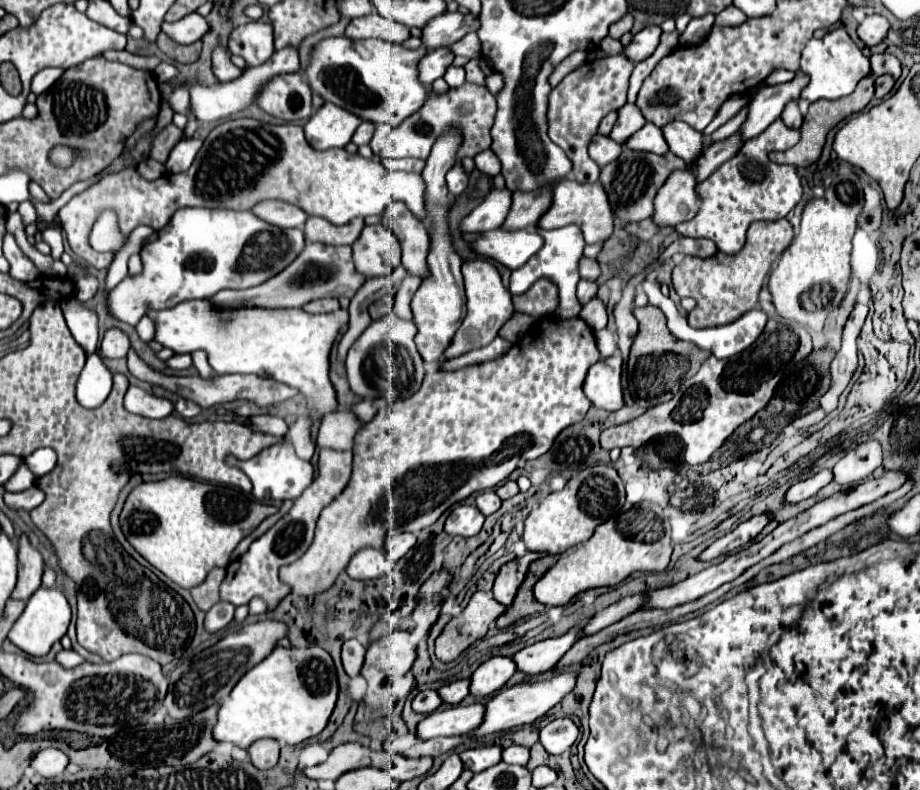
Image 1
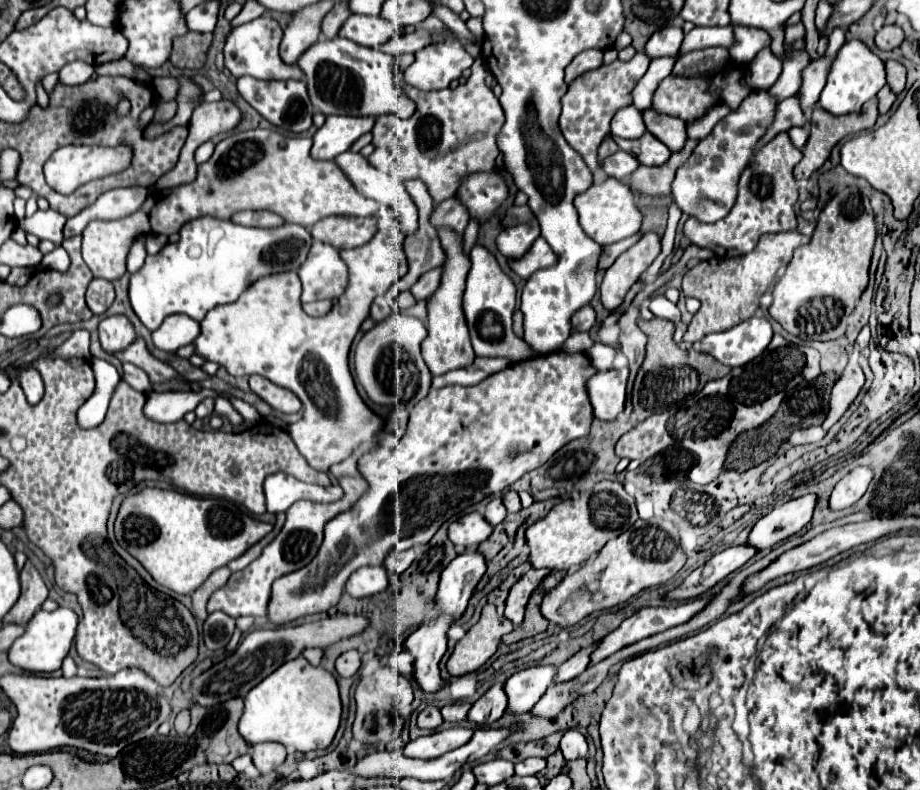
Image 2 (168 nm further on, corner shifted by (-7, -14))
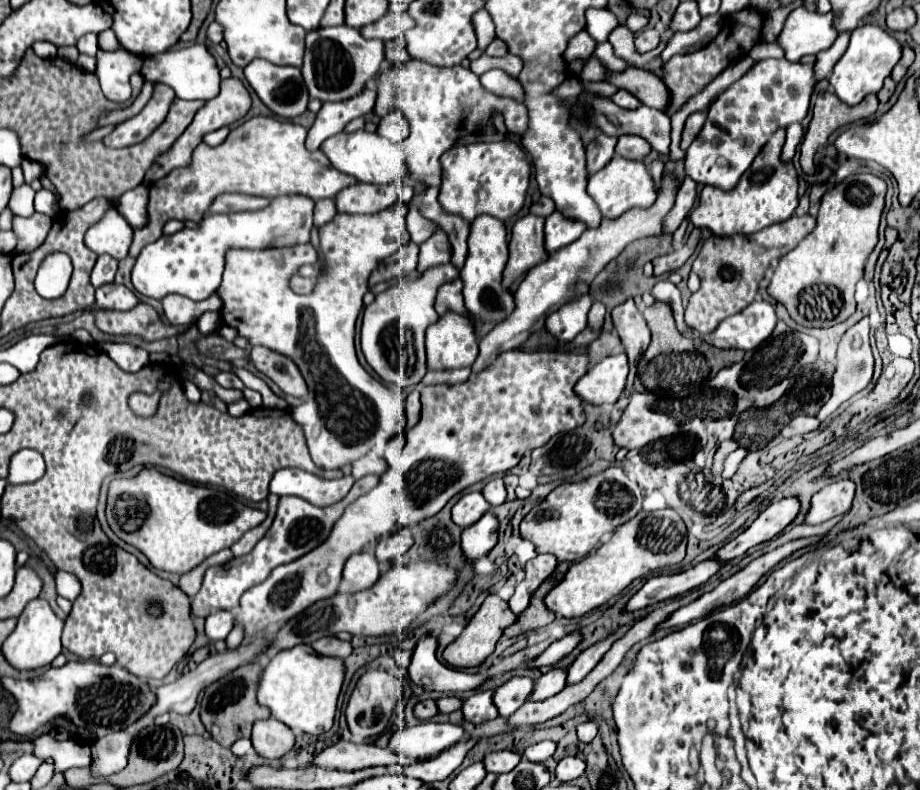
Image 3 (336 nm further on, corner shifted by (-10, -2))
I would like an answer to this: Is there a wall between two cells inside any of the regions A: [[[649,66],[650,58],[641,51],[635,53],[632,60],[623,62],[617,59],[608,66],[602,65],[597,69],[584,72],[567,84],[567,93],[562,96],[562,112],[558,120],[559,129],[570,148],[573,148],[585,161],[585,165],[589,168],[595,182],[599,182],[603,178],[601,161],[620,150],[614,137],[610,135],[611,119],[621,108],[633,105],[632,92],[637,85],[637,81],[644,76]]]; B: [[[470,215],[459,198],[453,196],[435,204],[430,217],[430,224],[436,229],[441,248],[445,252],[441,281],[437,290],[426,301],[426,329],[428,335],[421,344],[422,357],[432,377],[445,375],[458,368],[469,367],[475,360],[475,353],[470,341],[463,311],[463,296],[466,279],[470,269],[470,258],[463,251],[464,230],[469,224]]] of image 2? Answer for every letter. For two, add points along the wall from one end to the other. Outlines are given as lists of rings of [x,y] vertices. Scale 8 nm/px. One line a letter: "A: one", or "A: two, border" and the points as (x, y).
A: two, border (609, 135), (598, 147), (597, 156), (600, 162)
B: two, border (436, 229), (439, 226), (448, 226), (461, 235)

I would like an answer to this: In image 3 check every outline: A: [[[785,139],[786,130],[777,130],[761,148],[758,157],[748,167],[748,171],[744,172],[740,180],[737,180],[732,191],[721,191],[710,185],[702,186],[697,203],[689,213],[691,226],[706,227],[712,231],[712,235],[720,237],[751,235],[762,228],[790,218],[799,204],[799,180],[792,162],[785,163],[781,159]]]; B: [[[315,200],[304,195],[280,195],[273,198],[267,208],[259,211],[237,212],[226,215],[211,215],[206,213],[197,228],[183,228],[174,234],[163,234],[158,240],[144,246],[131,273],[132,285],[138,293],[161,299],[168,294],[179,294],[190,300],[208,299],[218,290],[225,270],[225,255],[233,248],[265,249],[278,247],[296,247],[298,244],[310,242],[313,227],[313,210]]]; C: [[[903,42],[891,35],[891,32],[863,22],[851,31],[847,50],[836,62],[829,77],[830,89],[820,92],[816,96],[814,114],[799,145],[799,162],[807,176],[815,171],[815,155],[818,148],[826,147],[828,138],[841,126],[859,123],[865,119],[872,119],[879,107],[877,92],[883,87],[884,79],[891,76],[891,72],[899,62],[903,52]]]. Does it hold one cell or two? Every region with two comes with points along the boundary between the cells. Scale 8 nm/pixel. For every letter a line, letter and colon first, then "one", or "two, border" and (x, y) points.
A: one
B: one
C: two, border (829, 89), (849, 105), (858, 103), (871, 92), (876, 94)

